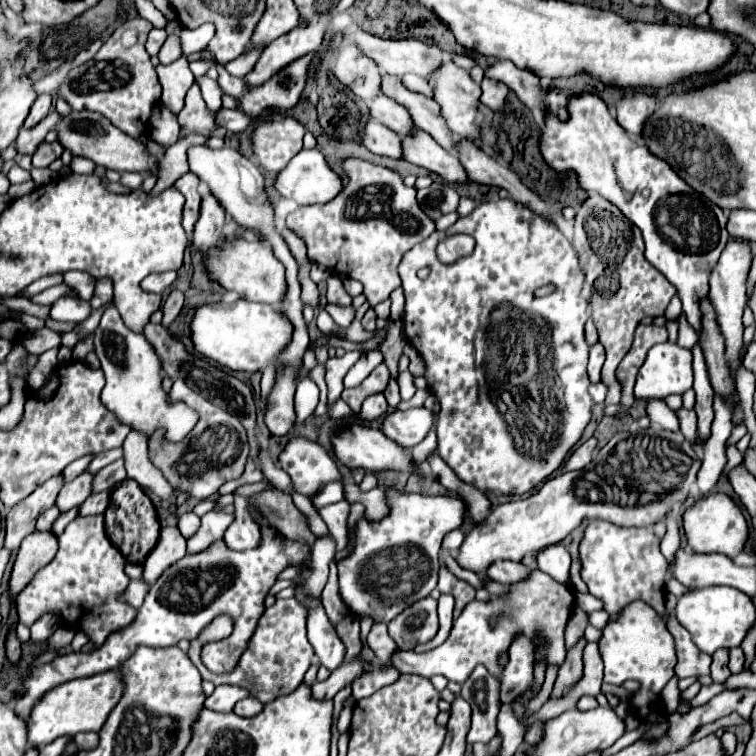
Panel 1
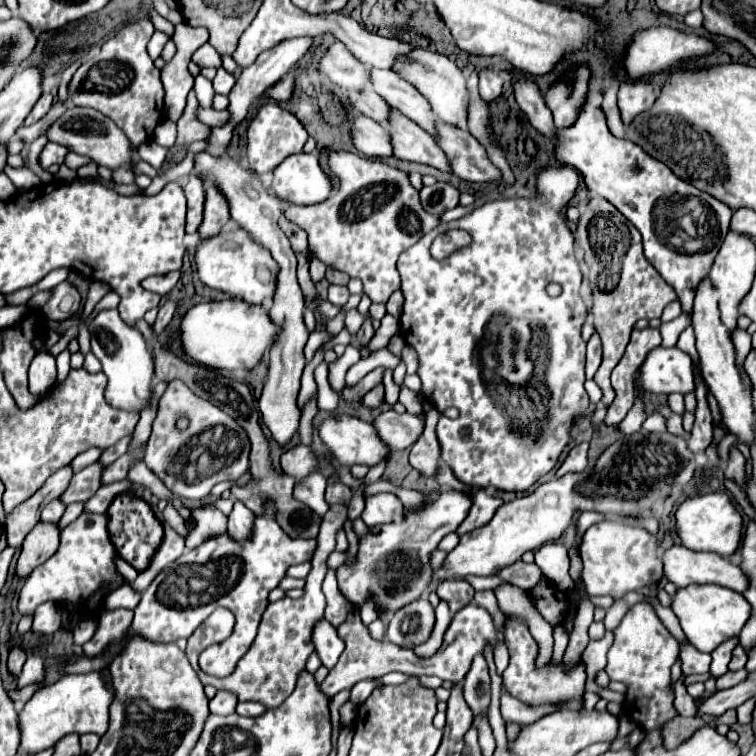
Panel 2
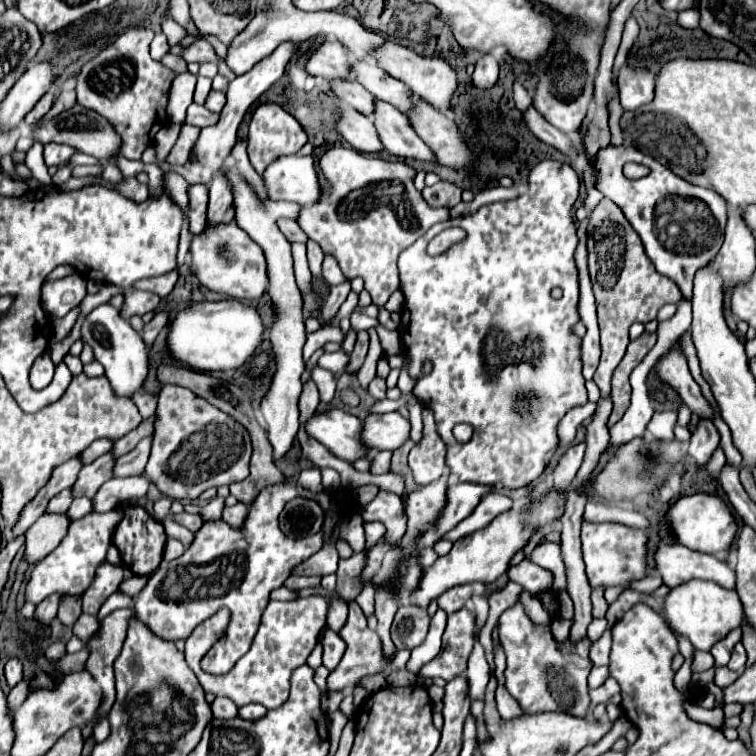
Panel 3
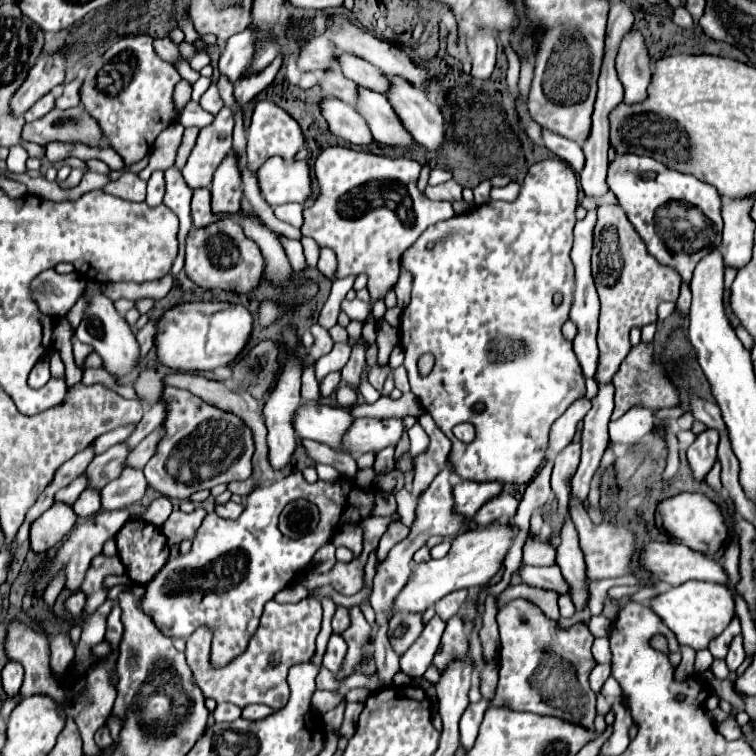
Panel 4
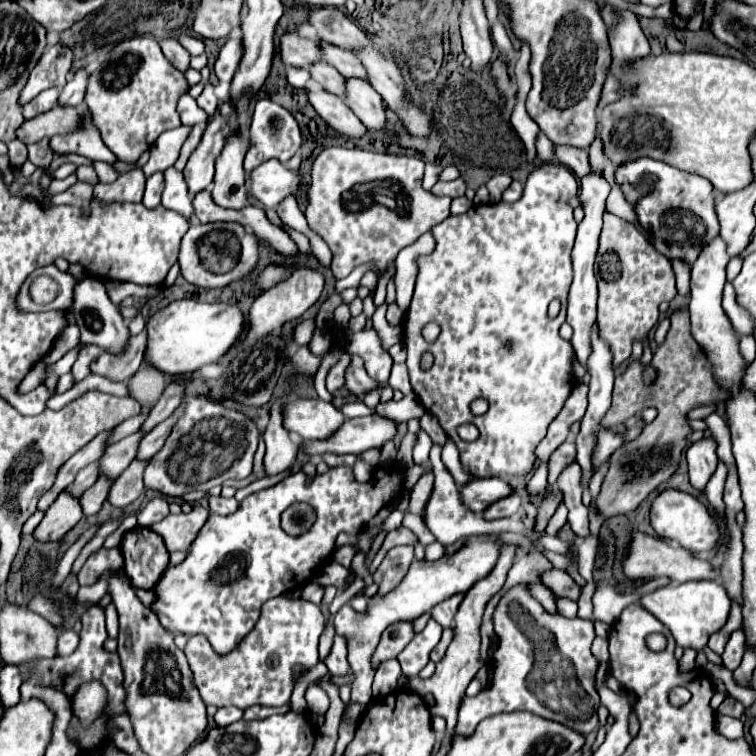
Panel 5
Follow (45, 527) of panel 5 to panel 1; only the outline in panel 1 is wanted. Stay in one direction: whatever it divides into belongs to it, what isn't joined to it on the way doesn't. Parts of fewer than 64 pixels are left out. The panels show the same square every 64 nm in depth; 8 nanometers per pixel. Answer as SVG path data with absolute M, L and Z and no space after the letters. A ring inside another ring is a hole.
M32 532L22 540L22 546L18 550L18 556L10 574L10 582L8 582L8 592L12 602L16 602L18 594L30 584L34 574L42 566L54 560L56 550L58 550L58 544L52 532Z

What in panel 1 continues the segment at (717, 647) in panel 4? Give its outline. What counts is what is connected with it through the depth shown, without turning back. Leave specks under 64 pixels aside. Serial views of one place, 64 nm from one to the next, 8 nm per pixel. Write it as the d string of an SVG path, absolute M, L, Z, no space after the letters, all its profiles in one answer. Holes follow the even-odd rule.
M718 650L718 654L712 656L712 666L710 666L710 678L716 684L724 684L732 672L728 670L728 650Z

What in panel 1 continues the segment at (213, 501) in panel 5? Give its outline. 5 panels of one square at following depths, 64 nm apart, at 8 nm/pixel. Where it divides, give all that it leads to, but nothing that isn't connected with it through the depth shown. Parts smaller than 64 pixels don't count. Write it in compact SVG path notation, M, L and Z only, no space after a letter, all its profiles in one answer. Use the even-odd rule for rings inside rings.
M238 496L234 500L234 508L236 508L236 520L228 526L228 530L224 534L226 546L230 546L230 550L236 550L236 552L258 548L260 540L262 540L262 534L260 534L258 524L248 514L246 498Z

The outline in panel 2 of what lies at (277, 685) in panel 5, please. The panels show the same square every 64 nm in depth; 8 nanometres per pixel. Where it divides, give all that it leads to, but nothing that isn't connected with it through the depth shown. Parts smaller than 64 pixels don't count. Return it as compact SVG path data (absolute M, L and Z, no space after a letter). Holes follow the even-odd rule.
M334 504L330 506L330 512L324 516L322 526L320 526L320 534L316 538L318 546L314 550L314 558L312 564L318 564L318 568L312 568L308 578L306 578L306 586L304 586L304 596L298 600L292 598L282 598L278 602L268 604L256 640L252 642L250 650L240 658L236 670L226 676L226 678L214 678L208 676L200 670L198 666L198 654L200 654L200 642L198 648L194 650L194 634L188 638L188 646L186 646L186 656L190 660L190 664L194 666L194 670L198 672L198 678L202 684L212 684L218 690L230 690L234 694L238 694L238 700L256 700L260 704L264 704L266 708L278 706L282 700L286 700L286 696L294 690L296 682L298 682L298 674L306 668L306 660L308 656L314 652L310 634L312 634L312 626L316 620L320 620L324 616L324 608L326 600L322 594L322 578L328 572L326 560L332 554L332 550L336 548L336 532L338 528L342 528L346 520L346 506L344 504Z

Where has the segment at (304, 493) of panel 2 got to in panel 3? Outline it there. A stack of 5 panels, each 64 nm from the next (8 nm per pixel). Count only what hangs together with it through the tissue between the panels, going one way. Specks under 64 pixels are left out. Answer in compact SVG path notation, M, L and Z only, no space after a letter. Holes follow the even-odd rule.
M312 467L302 470L299 476L299 485L315 493L324 491L320 469Z

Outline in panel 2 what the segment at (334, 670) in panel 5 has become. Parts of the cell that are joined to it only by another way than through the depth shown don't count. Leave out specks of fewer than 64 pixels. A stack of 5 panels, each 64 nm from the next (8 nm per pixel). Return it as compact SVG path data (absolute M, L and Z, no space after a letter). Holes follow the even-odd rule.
M322 618L322 622L314 624L312 642L314 642L314 648L316 648L322 664L326 668L334 668L340 654L342 654L342 650L344 650L344 642L338 638L336 628L330 626L330 622L326 622Z

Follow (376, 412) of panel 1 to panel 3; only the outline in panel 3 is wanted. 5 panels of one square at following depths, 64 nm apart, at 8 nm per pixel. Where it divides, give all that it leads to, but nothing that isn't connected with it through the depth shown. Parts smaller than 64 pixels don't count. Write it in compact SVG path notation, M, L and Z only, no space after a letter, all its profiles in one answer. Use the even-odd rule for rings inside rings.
M374 378L368 386L368 394L374 398L374 400L384 400L386 398L386 382L382 378Z

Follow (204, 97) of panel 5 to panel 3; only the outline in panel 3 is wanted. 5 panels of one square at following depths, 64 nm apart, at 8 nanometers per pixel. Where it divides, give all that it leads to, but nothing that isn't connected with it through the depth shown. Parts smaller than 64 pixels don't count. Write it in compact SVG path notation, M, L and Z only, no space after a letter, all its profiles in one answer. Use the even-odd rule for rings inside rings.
M210 92L208 100L206 100L206 108L212 112L222 112L222 106L226 104L226 94L224 92Z

